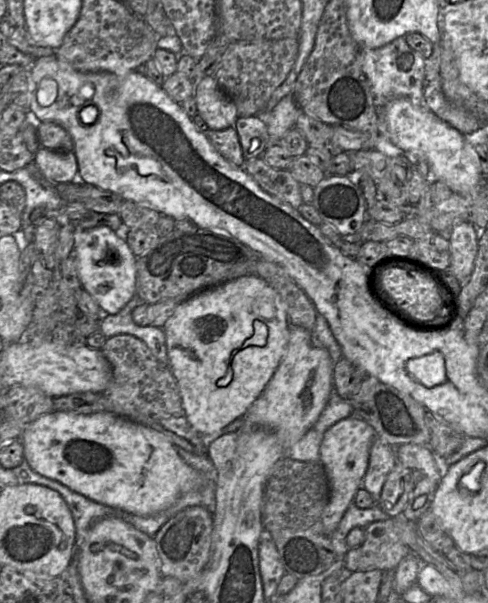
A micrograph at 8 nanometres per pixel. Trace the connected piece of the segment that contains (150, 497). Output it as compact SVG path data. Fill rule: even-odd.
M54 410L25 425L20 437L20 442L24 448L24 460L35 472L60 482L72 491L79 493L90 500L106 505L113 509L120 510L123 513L140 516L156 514L169 508L182 494L197 487L201 487L202 485L201 475L179 456L176 446L171 442L168 436L156 431L153 428L131 420L126 420L125 418L119 417L109 412L81 414L69 411Z

